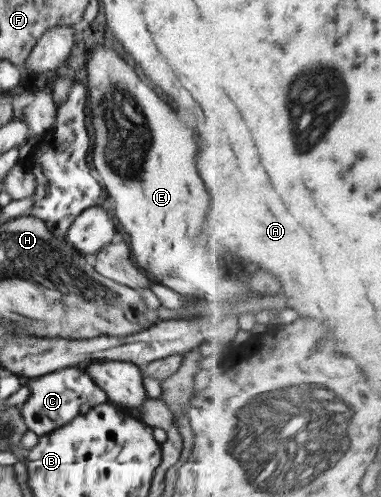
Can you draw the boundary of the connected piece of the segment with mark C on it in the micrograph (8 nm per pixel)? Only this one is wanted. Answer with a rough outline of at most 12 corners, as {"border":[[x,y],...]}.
{"border":[[78,366],[26,381],[20,415],[38,437],[107,396]]}

